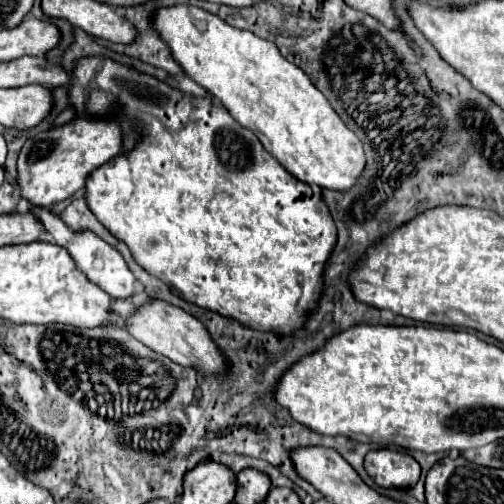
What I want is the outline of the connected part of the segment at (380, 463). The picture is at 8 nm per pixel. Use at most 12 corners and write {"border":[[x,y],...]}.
{"border":[[392,449],[370,451],[366,473],[380,487],[414,487],[420,465]]}

